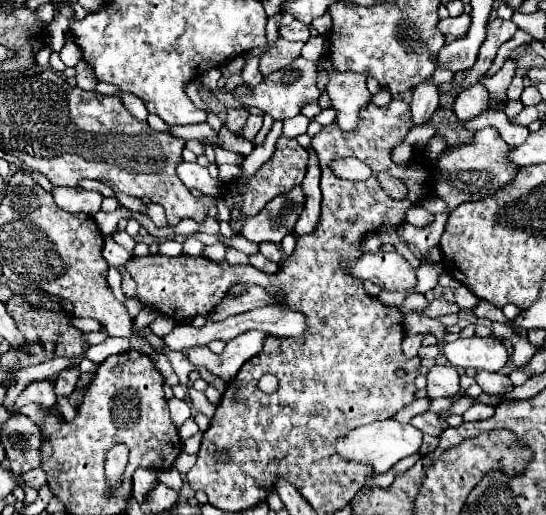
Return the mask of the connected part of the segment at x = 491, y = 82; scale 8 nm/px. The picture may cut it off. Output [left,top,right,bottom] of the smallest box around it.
[482,58,516,110]

